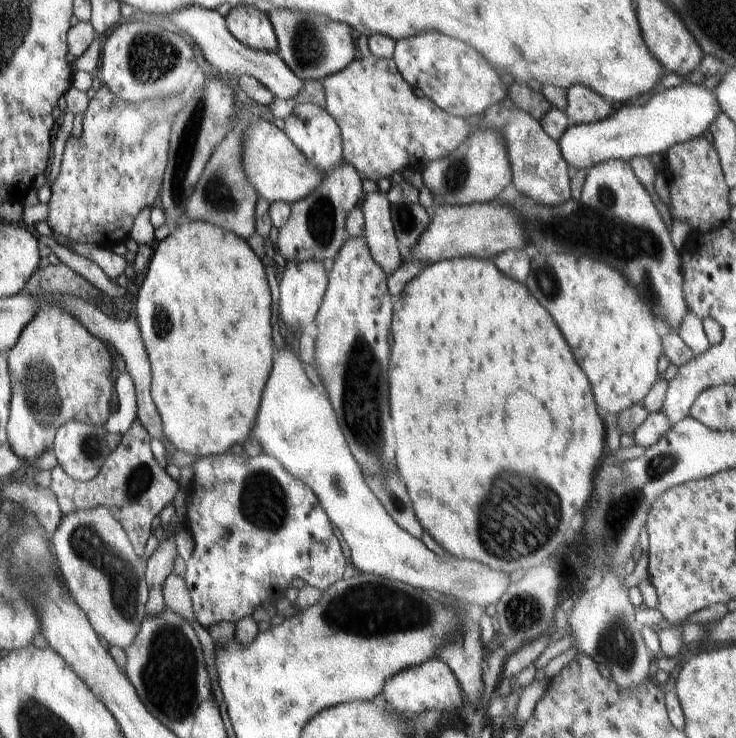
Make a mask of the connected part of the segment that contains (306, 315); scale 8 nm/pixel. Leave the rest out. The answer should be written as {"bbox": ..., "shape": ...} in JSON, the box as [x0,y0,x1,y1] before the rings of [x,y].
{"bbox":[278,260,327,328],"shape":[[[308,260],[308,262],[287,262],[286,267],[280,268],[278,276],[280,299],[279,312],[290,328],[304,328],[314,322],[321,306],[327,288],[327,273],[323,262]]]}

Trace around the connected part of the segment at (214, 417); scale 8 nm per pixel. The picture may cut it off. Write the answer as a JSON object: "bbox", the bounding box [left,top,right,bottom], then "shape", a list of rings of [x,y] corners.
{"bbox":[135,220,276,459],"shape":[[[188,220],[175,225],[164,240],[155,243],[147,265],[148,273],[139,289],[138,298],[136,298],[135,320],[150,362],[152,370],[151,396],[162,420],[164,436],[176,450],[196,456],[196,459],[230,453],[232,446],[234,444],[241,446],[244,440],[250,436],[250,430],[254,428],[262,400],[262,390],[264,390],[264,384],[267,384],[273,366],[272,354],[274,354],[276,344],[272,342],[272,332],[274,332],[272,298],[270,298],[270,287],[266,280],[266,273],[264,273],[265,266],[262,264],[261,258],[254,254],[247,239],[240,238],[233,232],[225,231],[210,222],[190,222]]]}

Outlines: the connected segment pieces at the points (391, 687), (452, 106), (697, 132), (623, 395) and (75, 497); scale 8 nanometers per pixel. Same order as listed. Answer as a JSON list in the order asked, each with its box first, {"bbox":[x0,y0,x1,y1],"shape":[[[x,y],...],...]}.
[{"bbox":[380,659,464,717],"shape":[[[440,659],[428,660],[420,666],[402,670],[400,674],[388,678],[388,682],[382,688],[380,702],[386,704],[391,710],[414,717],[428,711],[439,714],[443,712],[455,713],[458,708],[464,705],[462,690],[458,683],[456,676],[445,662]]]},{"bbox":[393,31,508,119],"shape":[[[436,31],[397,40],[393,59],[402,78],[411,87],[420,88],[448,115],[463,119],[478,118],[486,108],[503,102],[508,95],[507,86],[500,80],[501,75],[494,72],[480,52]]]},{"bbox":[557,81,720,170],"shape":[[[686,81],[678,87],[658,90],[644,106],[635,103],[595,123],[570,124],[557,143],[569,167],[587,170],[606,160],[628,161],[634,157],[663,154],[676,143],[702,136],[720,113],[713,90]]]},{"bbox":[525,253,664,418],"shape":[[[531,253],[530,274],[528,274],[528,278],[526,278],[525,285],[528,286],[528,290],[536,296],[536,300],[540,302],[540,306],[544,306],[544,308],[552,314],[552,318],[556,320],[556,324],[558,324],[562,336],[566,338],[566,342],[568,342],[568,346],[570,346],[570,350],[572,350],[572,354],[574,354],[574,358],[576,358],[576,364],[582,368],[582,372],[584,372],[584,374],[588,376],[588,380],[590,380],[594,400],[596,400],[596,404],[600,406],[598,409],[601,413],[606,418],[609,418],[621,413],[629,406],[640,404],[642,399],[652,388],[652,385],[658,380],[660,373],[658,372],[657,364],[660,356],[662,356],[664,352],[662,352],[662,338],[657,330],[658,318],[654,318],[652,310],[648,308],[648,304],[644,302],[644,298],[640,298],[640,294],[636,292],[636,288],[634,288],[618,270],[614,270],[614,268],[610,268],[610,266],[598,262],[598,260],[592,260],[592,258],[588,258],[588,256],[574,258],[572,254],[562,253],[548,254],[548,256],[539,253]]]},{"bbox":[49,418,180,557],"shape":[[[138,418],[121,438],[116,449],[108,454],[100,472],[92,480],[74,480],[62,470],[62,467],[56,466],[50,472],[52,482],[49,490],[57,499],[63,514],[70,514],[74,510],[90,510],[98,506],[118,510],[117,519],[128,534],[136,554],[141,557],[151,536],[152,520],[173,502],[180,486],[154,458],[151,436]]]}]

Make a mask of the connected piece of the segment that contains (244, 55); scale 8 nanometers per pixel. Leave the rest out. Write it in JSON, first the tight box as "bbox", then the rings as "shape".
{"bbox":[164,6,303,100],"shape":[[[186,6],[182,10],[176,10],[176,12],[164,14],[164,16],[176,28],[186,32],[193,39],[194,43],[200,47],[206,61],[226,79],[232,81],[237,75],[248,74],[248,76],[259,80],[274,97],[280,100],[290,100],[302,90],[303,81],[286,66],[277,52],[257,51],[244,46],[242,42],[238,42],[228,32],[224,17],[216,9],[206,10],[206,8],[200,8],[200,6]]]}

